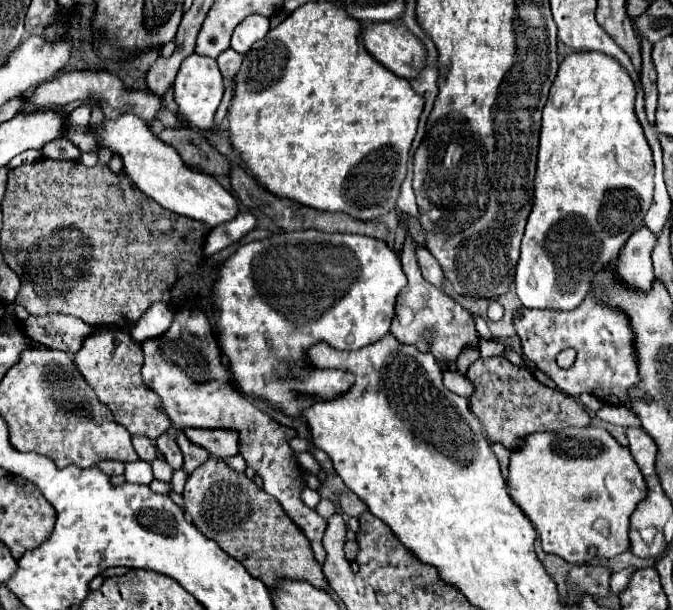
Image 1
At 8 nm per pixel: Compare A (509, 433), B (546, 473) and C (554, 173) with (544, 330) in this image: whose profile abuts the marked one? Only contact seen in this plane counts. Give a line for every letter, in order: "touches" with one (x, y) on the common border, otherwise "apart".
A: touches (566, 393)
B: apart
C: touches (557, 310)

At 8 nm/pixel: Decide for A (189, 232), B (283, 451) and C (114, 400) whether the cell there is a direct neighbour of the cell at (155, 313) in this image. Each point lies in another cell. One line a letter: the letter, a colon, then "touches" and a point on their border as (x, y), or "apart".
A: touches (150, 306)
B: touches (164, 332)
C: touches (132, 338)

